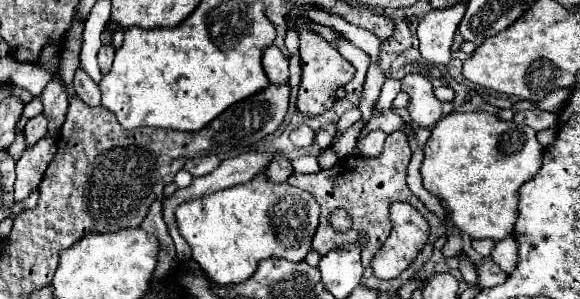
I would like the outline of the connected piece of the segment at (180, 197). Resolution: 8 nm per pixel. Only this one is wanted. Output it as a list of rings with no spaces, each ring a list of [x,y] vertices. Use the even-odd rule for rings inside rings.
[[[242,153],[242,155],[238,155],[238,157],[232,157],[232,159],[222,161],[220,167],[214,169],[212,173],[194,179],[190,187],[186,187],[186,189],[178,189],[172,197],[164,197],[164,199],[162,199],[162,215],[164,215],[164,223],[168,225],[168,231],[170,231],[172,239],[174,239],[174,245],[176,245],[178,257],[186,257],[186,259],[188,259],[188,251],[190,251],[190,247],[188,247],[188,241],[186,241],[186,239],[180,235],[180,231],[178,231],[176,215],[174,215],[176,209],[178,209],[182,203],[188,203],[188,201],[200,199],[200,197],[204,197],[204,195],[216,193],[216,191],[220,191],[220,189],[226,189],[226,187],[232,187],[232,185],[238,185],[238,183],[246,183],[246,181],[250,181],[250,177],[254,177],[260,169],[264,169],[264,167],[268,165],[268,161],[272,161],[272,155],[270,155],[270,153]]]

